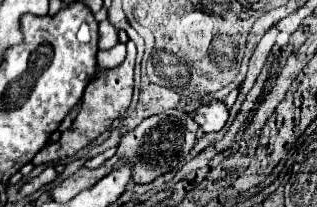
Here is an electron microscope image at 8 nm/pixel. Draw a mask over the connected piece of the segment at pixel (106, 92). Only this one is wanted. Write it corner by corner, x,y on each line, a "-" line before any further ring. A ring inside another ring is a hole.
129,40
127,42
127,58
121,66
117,68
111,68
107,70
101,78
97,80
91,80
89,86
85,88
85,94
83,94
83,100
81,100
81,110
75,118
75,122
71,124
69,130
65,130
61,134
61,138
55,142
55,144
47,144
45,148
41,148
35,158
33,158
33,164
39,166
39,164
49,164
49,162
59,162
59,160
65,160
69,156
73,156
75,152
79,152
83,146
91,144
99,134
103,134
111,124
113,120
117,120
119,116
123,116
131,104
131,96
133,96
133,66
135,66
135,44

